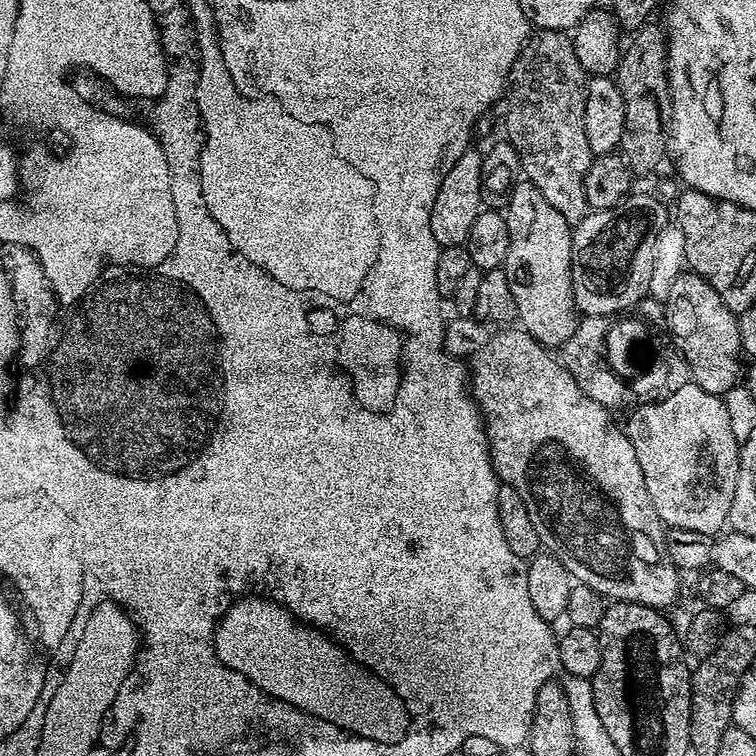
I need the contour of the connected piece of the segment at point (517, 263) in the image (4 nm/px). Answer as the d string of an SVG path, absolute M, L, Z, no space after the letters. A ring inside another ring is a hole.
M521 179L508 193L508 203L504 212L506 230L510 230L510 250L506 250L504 273L506 282L510 282L510 290L514 294L514 306L518 306L516 315L519 327L549 350L563 349L564 344L572 337L578 323L578 313L572 289L572 233L573 225L546 198L542 198L542 190L530 181Z

